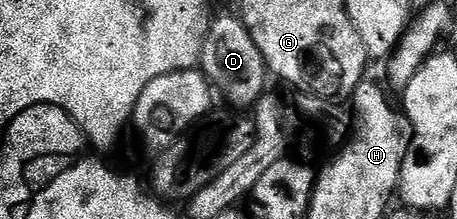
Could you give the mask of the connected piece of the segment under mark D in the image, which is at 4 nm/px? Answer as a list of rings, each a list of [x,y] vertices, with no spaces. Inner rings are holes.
[[[220,17],[211,22],[204,36],[204,46],[200,52],[199,72],[203,73],[209,85],[220,93],[236,109],[251,110],[261,97],[265,96],[264,84],[270,81],[268,65],[262,51],[254,43],[250,31],[243,20],[236,17]]]

